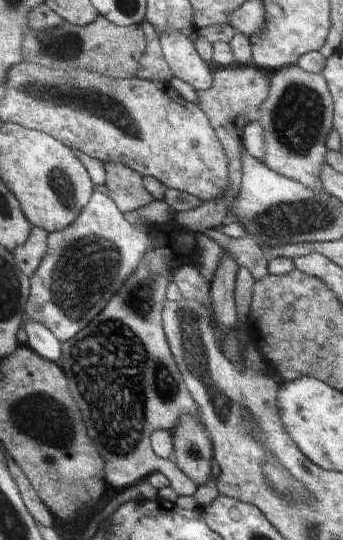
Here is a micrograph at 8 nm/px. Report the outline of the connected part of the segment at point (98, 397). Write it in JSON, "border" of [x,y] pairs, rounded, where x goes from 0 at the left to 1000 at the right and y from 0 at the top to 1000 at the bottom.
{"border":[[[414,476],[402,494],[394,498],[388,507],[370,513],[370,519],[350,530],[350,535],[329,546],[329,552],[309,563],[309,569],[251,604],[242,611],[233,611],[213,626],[181,633],[181,657],[175,669],[166,672],[178,685],[190,691],[198,704],[198,720],[204,731],[219,741],[219,748],[230,752],[236,759],[236,770],[242,785],[251,793],[251,806],[257,813],[265,813],[271,824],[283,831],[289,844],[303,852],[303,891],[318,900],[341,904],[341,907],[359,907],[362,904],[379,902],[394,893],[423,887],[440,876],[478,878],[493,887],[496,900],[516,911],[516,915],[534,919],[563,919],[569,909],[580,902],[569,891],[560,891],[513,859],[507,850],[472,850],[458,844],[437,824],[437,807],[452,794],[501,794],[519,774],[534,769],[557,769],[583,781],[583,761],[554,726],[545,722],[542,711],[534,707],[528,687],[519,685],[516,672],[504,663],[496,641],[490,639],[487,624],[478,617],[478,604],[472,598],[472,574],[475,561],[484,557],[481,544],[487,541],[487,528],[493,519],[481,511],[466,511],[443,506],[429,485]]]}

